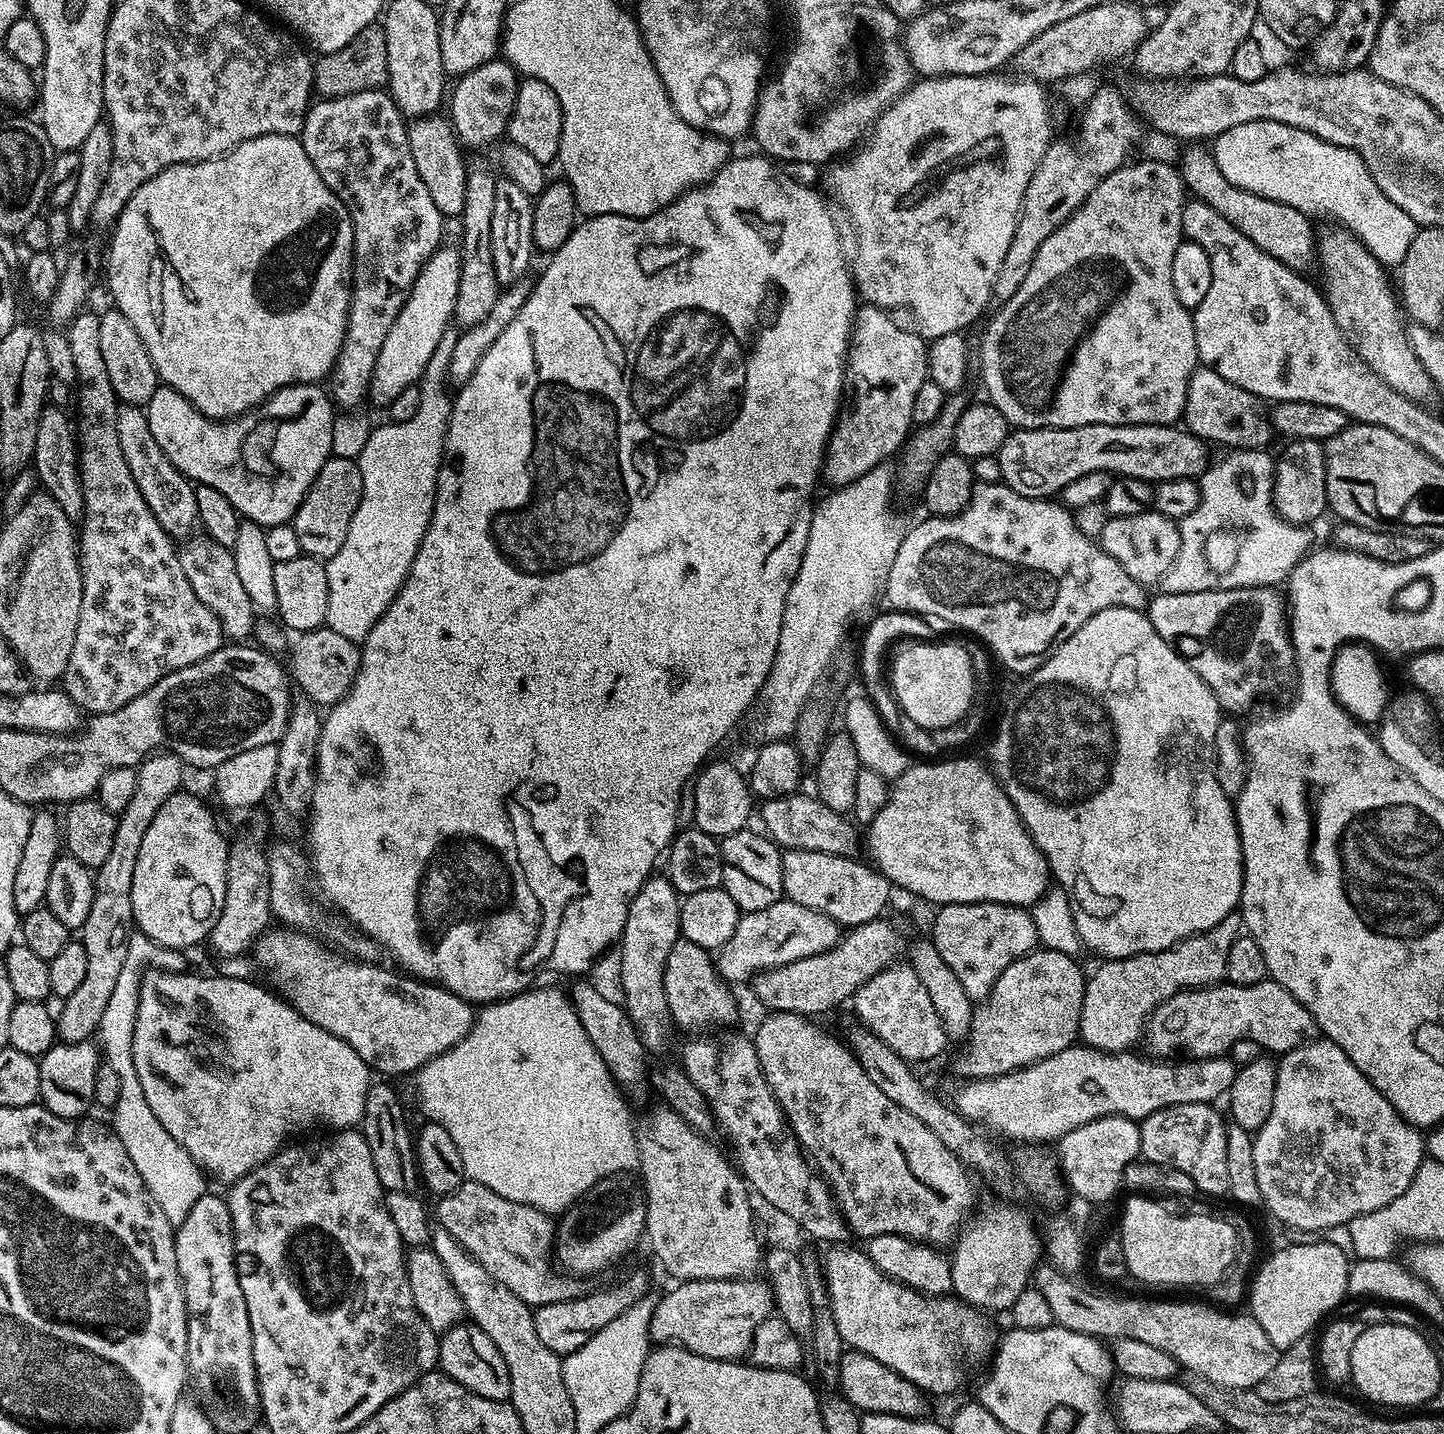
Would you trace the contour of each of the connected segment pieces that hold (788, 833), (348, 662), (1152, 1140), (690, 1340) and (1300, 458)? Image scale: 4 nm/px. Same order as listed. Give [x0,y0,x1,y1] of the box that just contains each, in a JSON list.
[[758,794,862,857],[287,626,360,706],[1139,1104,1228,1196],[649,1278,774,1360],[1272,440,1328,526]]

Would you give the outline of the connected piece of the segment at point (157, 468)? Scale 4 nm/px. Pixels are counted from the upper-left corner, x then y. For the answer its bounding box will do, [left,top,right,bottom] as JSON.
[116,404,200,541]

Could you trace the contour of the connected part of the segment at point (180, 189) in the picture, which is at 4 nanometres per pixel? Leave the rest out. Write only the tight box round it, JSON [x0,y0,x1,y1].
[106,134,354,420]

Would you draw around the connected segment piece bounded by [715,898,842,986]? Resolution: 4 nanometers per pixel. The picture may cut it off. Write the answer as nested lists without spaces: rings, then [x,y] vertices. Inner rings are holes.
[[[781,898],[774,906],[766,910],[754,910],[741,915],[738,926],[715,957],[720,979],[729,985],[737,986],[751,981],[765,968],[777,968],[786,962],[798,962],[798,958],[810,958],[822,954],[837,944],[842,935],[841,925],[831,920],[825,912],[814,910],[810,906],[798,906],[798,902]]]

